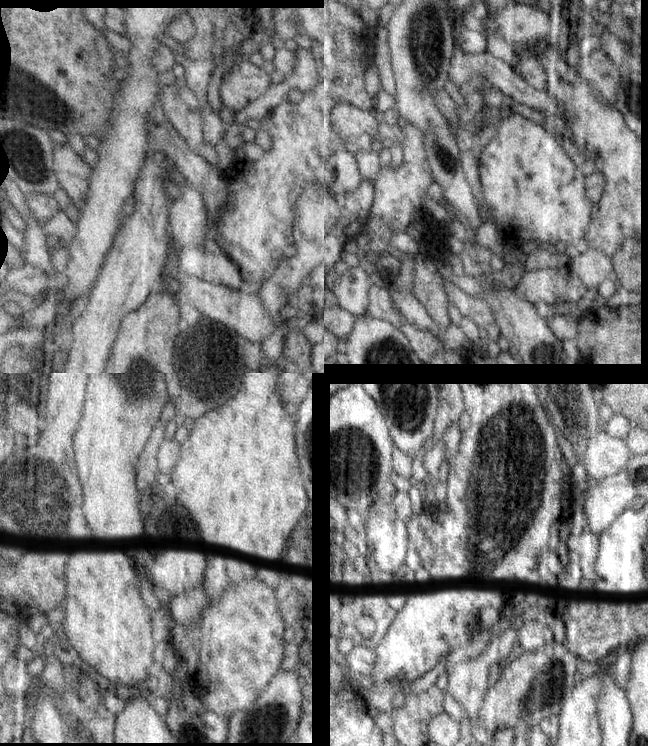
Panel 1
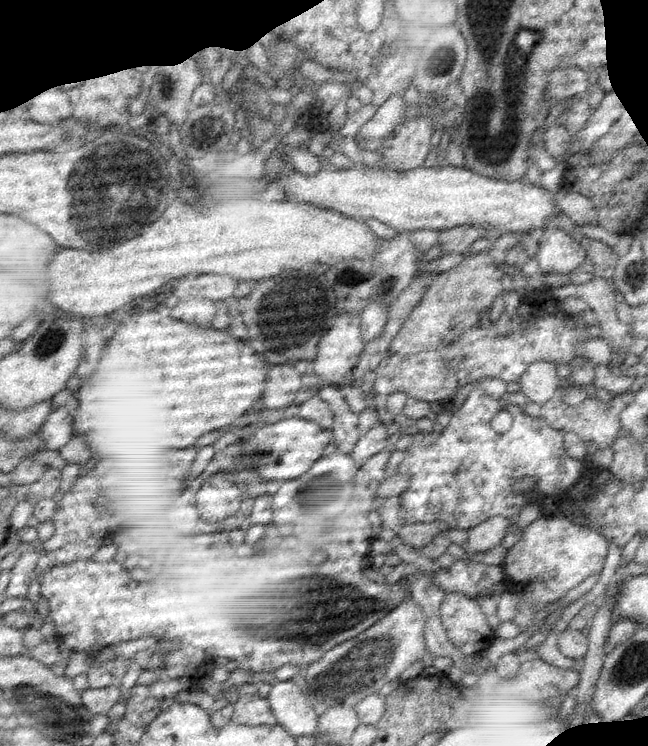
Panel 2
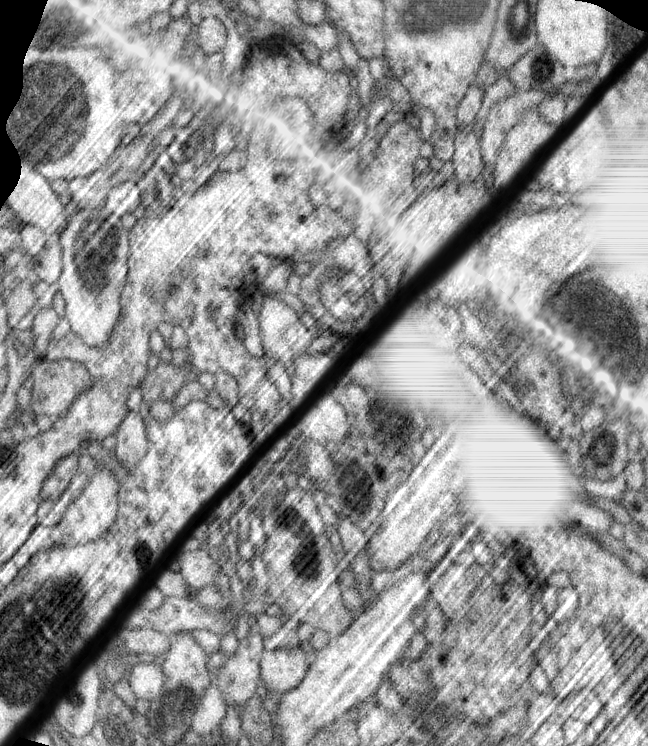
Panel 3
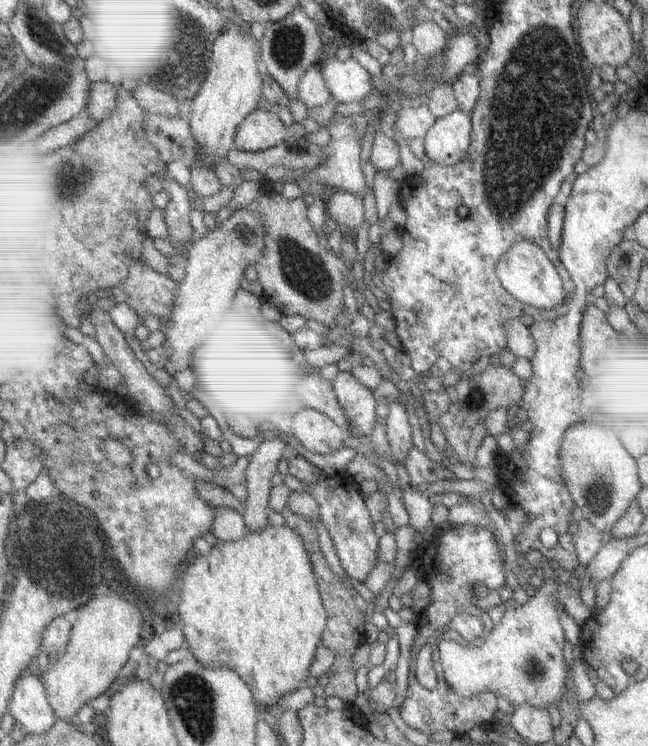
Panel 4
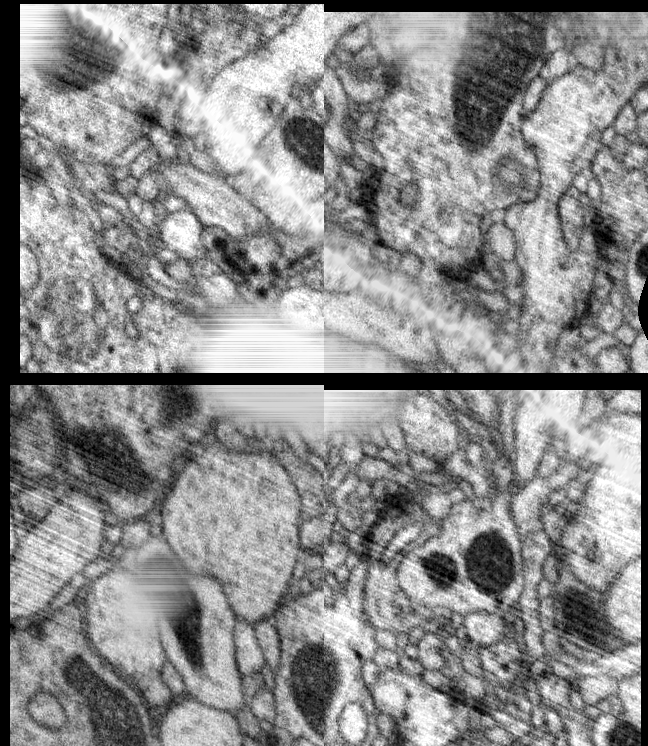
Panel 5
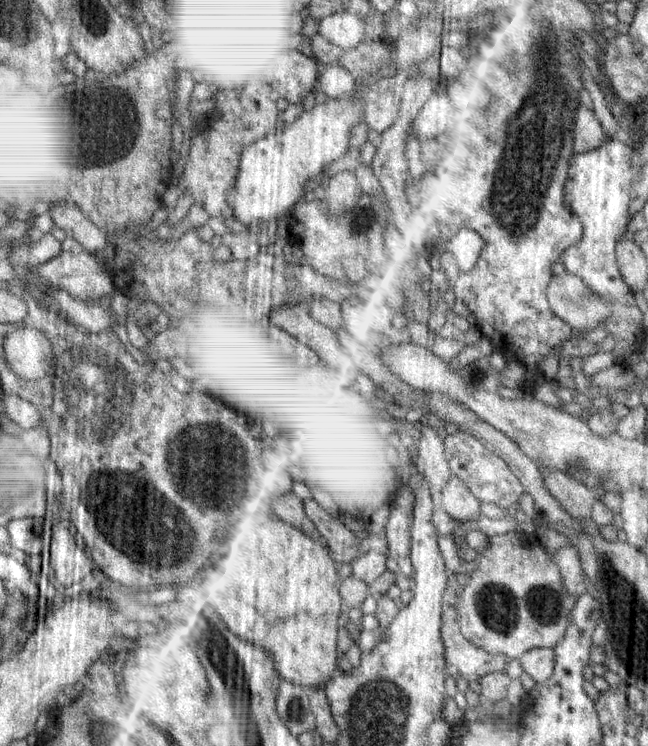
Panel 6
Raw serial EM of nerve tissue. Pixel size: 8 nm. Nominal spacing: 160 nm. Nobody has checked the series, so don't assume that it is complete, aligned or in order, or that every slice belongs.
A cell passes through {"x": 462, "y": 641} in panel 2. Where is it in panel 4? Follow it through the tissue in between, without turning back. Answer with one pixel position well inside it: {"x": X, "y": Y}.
{"x": 601, "y": 350}

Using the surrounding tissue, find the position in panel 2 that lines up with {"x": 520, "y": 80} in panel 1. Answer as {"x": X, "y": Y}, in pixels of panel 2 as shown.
{"x": 636, "y": 517}

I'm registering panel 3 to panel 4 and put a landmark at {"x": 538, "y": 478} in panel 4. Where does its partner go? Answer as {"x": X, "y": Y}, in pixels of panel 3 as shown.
{"x": 145, "y": 269}

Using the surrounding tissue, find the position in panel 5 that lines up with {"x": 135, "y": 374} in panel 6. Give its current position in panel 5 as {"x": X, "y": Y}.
{"x": 122, "y": 298}

